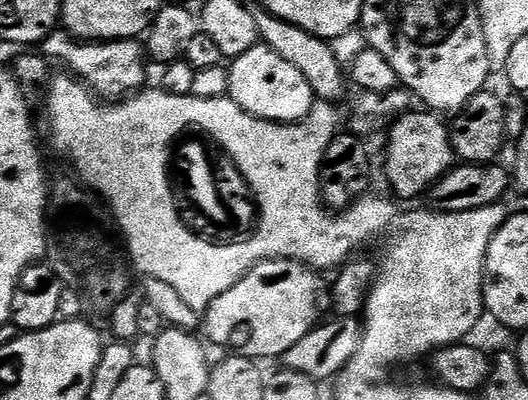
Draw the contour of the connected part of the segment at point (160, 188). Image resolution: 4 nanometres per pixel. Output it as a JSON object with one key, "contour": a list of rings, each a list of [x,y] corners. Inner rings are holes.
{"contour":[[[72,75],[64,76],[54,76],[51,81],[53,94],[49,97],[49,117],[53,120],[54,147],[63,156],[73,160],[74,167],[81,172],[80,180],[109,206],[117,227],[127,242],[127,253],[136,272],[145,277],[163,279],[165,283],[175,287],[175,291],[179,291],[179,296],[186,303],[191,303],[191,307],[202,311],[208,309],[215,299],[219,299],[219,295],[223,295],[223,291],[231,291],[231,287],[235,287],[235,283],[239,283],[243,275],[251,272],[259,262],[271,257],[302,261],[304,265],[318,271],[336,270],[354,256],[353,249],[367,244],[372,237],[381,237],[384,233],[391,232],[401,221],[397,214],[396,200],[388,201],[385,197],[373,197],[374,195],[360,197],[350,209],[336,215],[323,208],[321,164],[327,147],[339,132],[338,106],[332,101],[318,100],[308,117],[301,121],[282,123],[252,117],[229,96],[219,99],[180,97],[166,93],[160,87],[146,88],[116,103],[106,103],[89,94],[88,84]],[[187,129],[202,129],[215,138],[239,167],[241,174],[249,180],[249,188],[259,210],[259,220],[252,235],[229,243],[233,245],[216,245],[216,240],[194,233],[181,220],[181,209],[174,198],[171,184],[169,149],[173,146],[173,140]]]}

